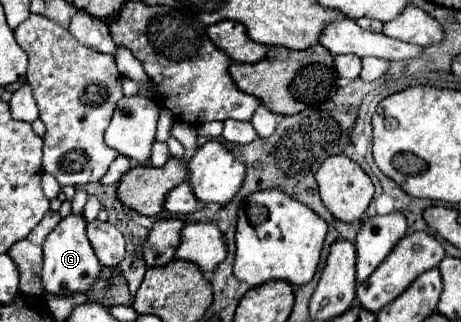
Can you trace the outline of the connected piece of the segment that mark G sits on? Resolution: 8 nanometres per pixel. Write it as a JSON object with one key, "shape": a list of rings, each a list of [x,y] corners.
{"shape":[[[69,214],[63,218],[57,228],[47,236],[43,244],[43,284],[45,292],[87,292],[95,282],[101,262],[93,254],[93,248],[85,236],[85,218],[83,214]]]}

